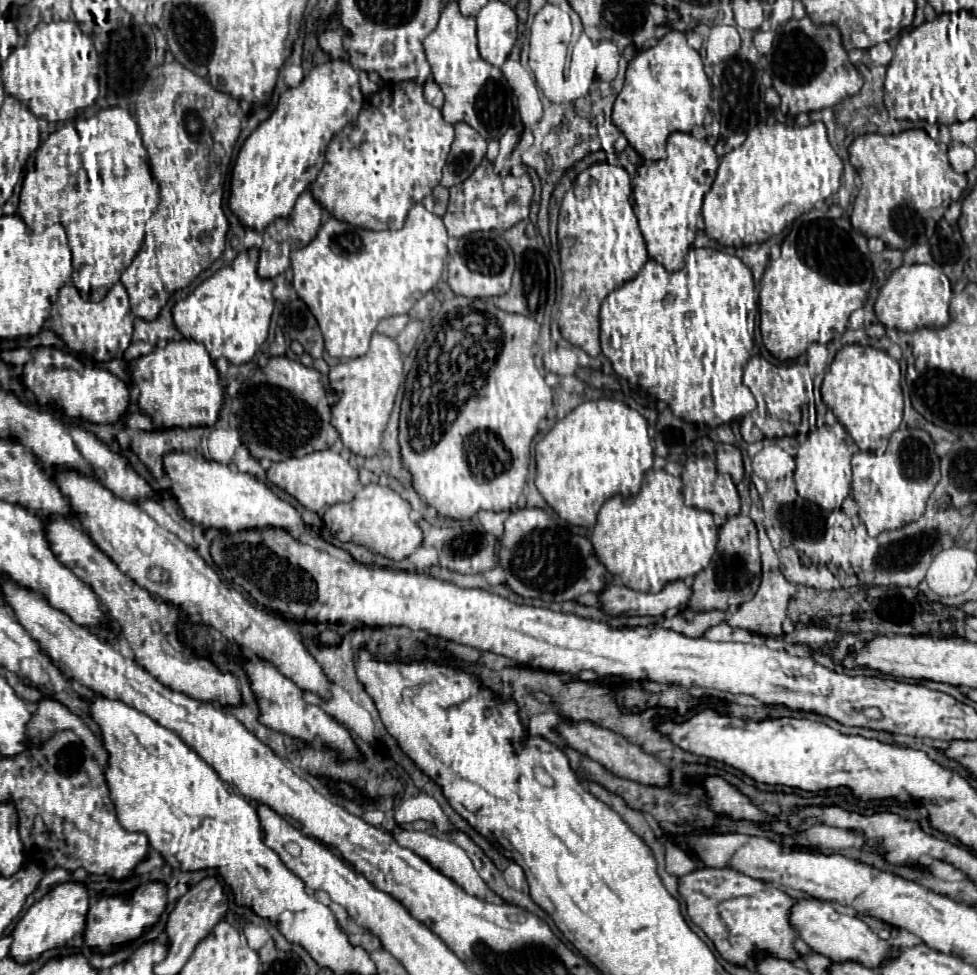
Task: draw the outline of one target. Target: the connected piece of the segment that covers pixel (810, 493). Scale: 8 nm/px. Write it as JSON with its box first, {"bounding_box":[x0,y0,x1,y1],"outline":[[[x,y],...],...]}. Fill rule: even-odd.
{"bounding_box":[794,422,854,510],"outline":[[[840,422],[834,426],[818,428],[810,432],[804,444],[800,444],[796,454],[796,470],[794,482],[796,490],[802,498],[818,504],[824,510],[836,510],[842,506],[842,500],[850,494],[852,472],[850,472],[850,458],[854,454],[854,440],[844,430]]]}

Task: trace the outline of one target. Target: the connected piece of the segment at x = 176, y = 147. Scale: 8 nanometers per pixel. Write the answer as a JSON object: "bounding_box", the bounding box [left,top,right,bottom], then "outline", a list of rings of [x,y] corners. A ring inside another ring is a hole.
{"bounding_box":[122,60,244,320],"outline":[[[176,60],[148,74],[136,100],[136,122],[150,156],[152,176],[158,182],[160,202],[146,223],[138,256],[122,272],[122,284],[128,290],[134,316],[154,320],[170,294],[187,288],[224,252],[230,222],[222,208],[224,194],[220,194],[220,188],[224,172],[216,164],[214,144],[224,144],[224,162],[230,162],[242,120],[244,114],[238,100],[218,92],[206,78],[196,76]],[[208,184],[210,188],[218,188],[218,192],[208,192]]]}

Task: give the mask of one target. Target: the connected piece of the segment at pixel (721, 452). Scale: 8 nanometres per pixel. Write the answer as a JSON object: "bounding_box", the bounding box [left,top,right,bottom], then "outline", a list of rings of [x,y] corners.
{"bounding_box":[716,444,744,484],"outline":[[[718,444],[718,448],[716,448],[716,466],[722,474],[730,474],[734,484],[738,484],[744,478],[742,452],[732,444]]]}

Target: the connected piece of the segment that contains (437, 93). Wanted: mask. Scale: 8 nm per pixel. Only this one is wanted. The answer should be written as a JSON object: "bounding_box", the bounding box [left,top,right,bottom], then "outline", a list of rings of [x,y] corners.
{"bounding_box":[424,80,444,108],"outline":[[[428,80],[428,82],[424,84],[424,96],[426,96],[426,102],[428,102],[428,104],[432,104],[432,106],[436,106],[436,108],[442,108],[442,104],[444,104],[444,94],[442,94],[442,90],[440,90],[440,86],[438,86],[436,82]]]}

